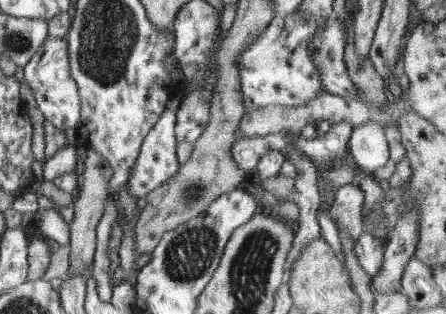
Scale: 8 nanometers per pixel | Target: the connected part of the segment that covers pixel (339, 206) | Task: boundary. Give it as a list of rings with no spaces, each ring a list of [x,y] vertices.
[[[352,183],[334,190],[334,203],[332,203],[332,209],[328,209],[338,232],[346,231],[353,240],[353,244],[357,241],[357,237],[365,232],[362,221],[364,203],[364,190],[358,184]]]

